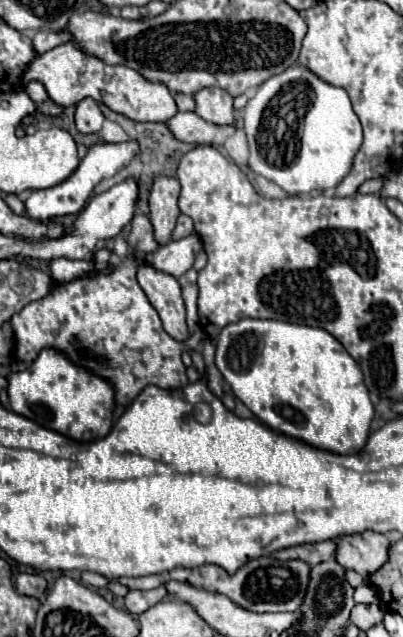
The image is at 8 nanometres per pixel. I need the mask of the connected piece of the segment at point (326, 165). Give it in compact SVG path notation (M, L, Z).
M294 64L258 86L254 98L250 98L244 108L244 130L250 144L250 168L266 180L276 182L290 196L338 186L350 172L352 158L362 144L360 120L352 110L346 90L324 82L302 64Z

